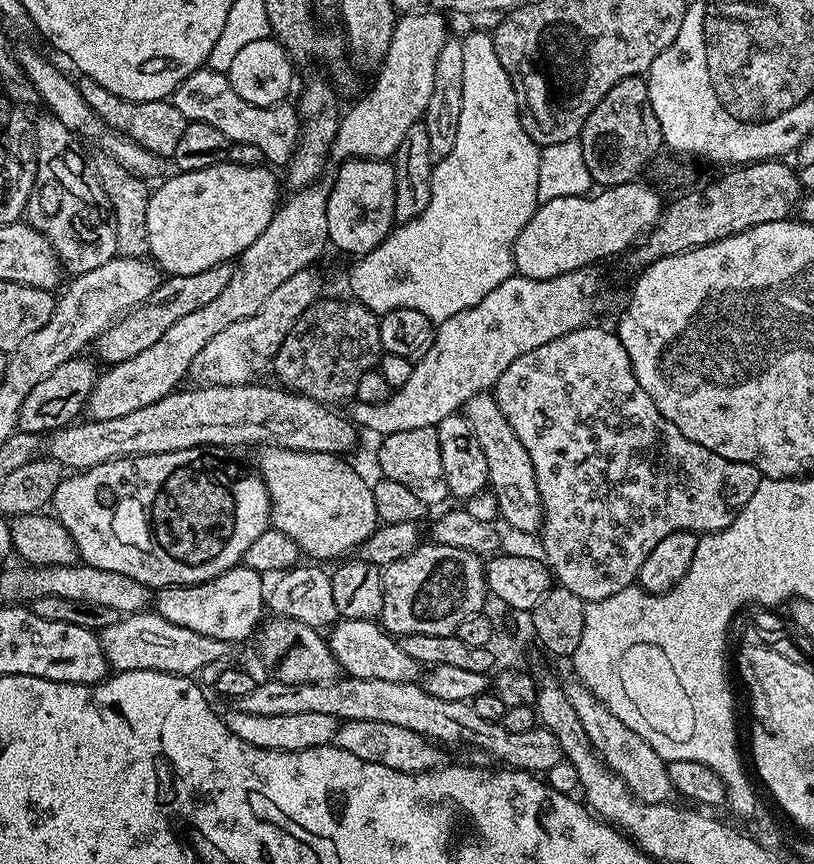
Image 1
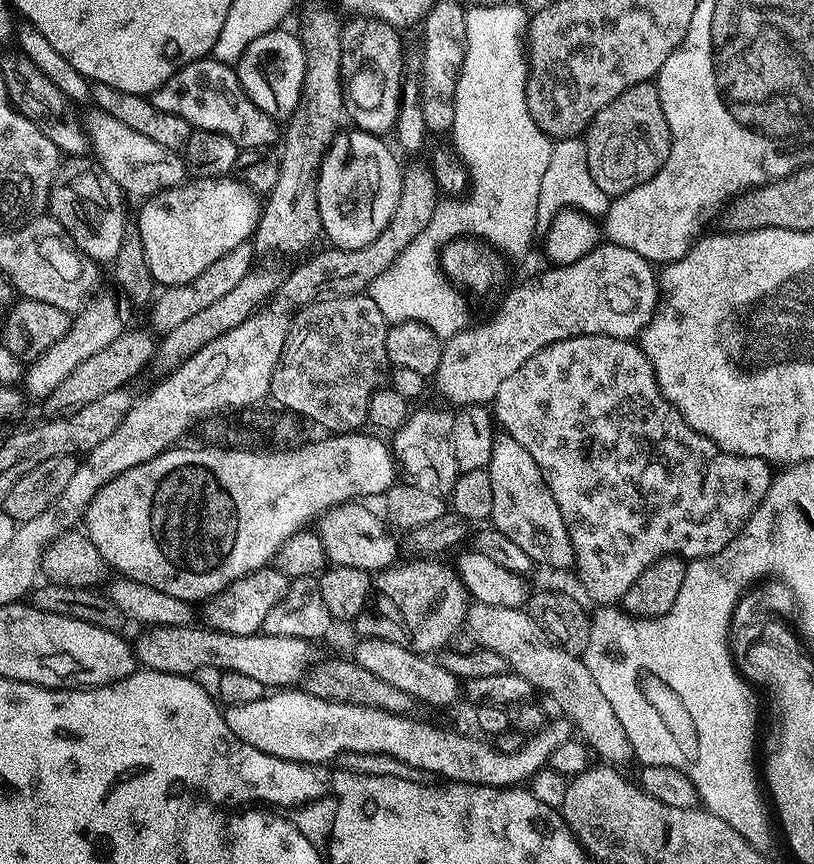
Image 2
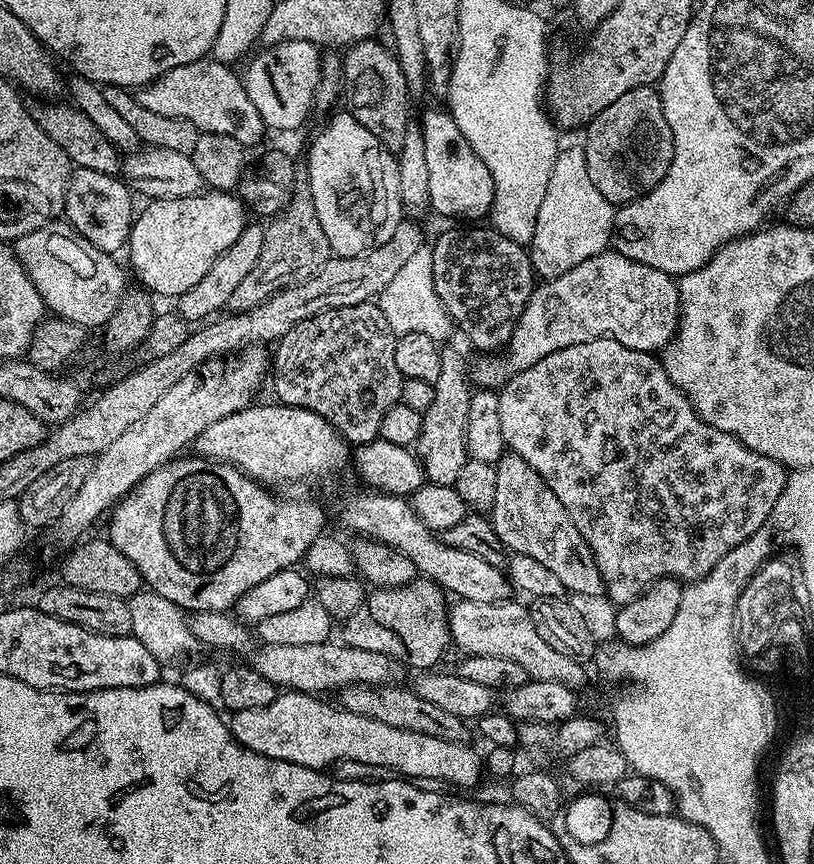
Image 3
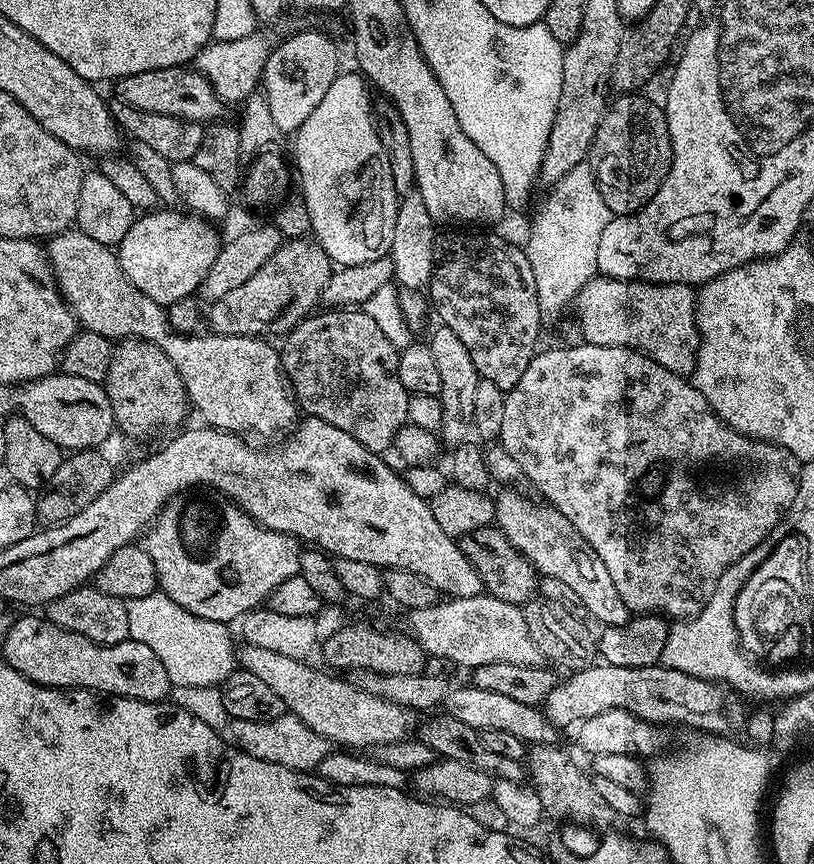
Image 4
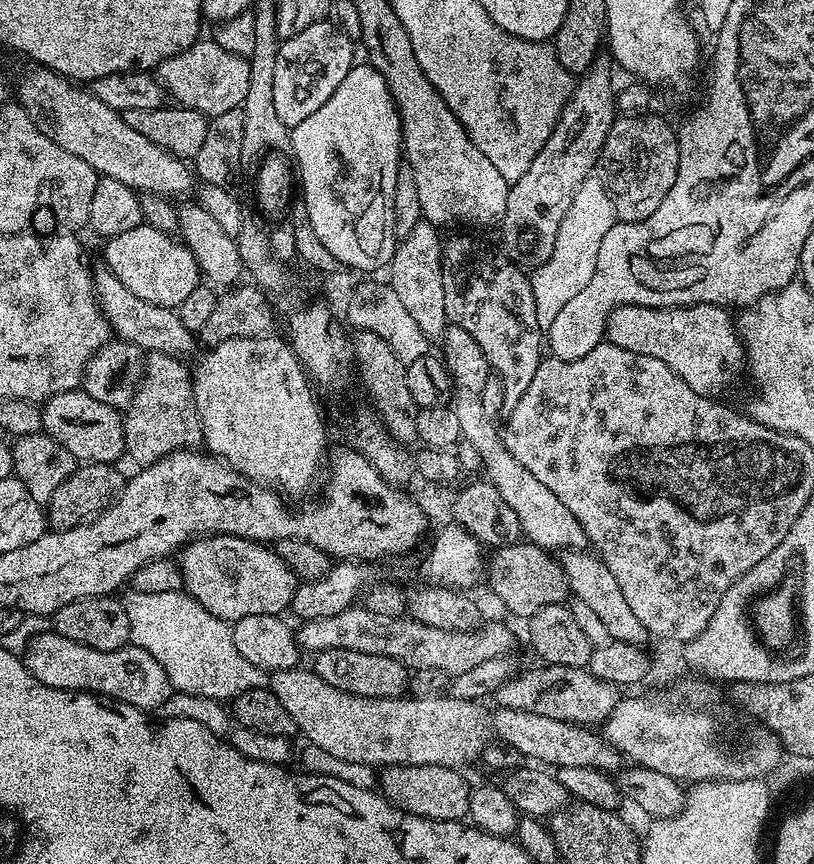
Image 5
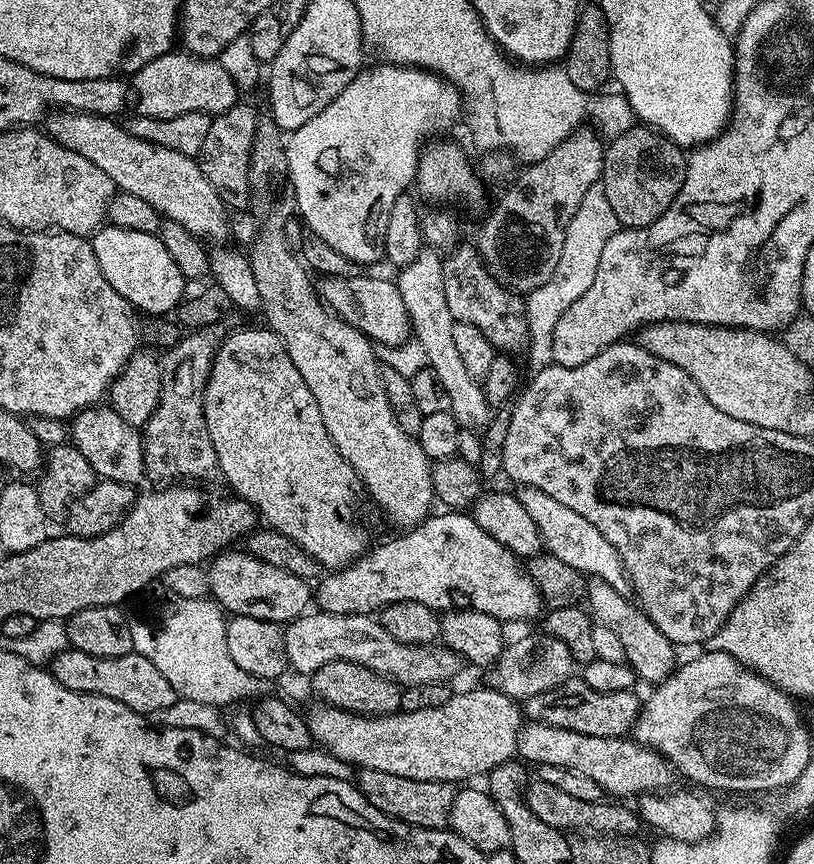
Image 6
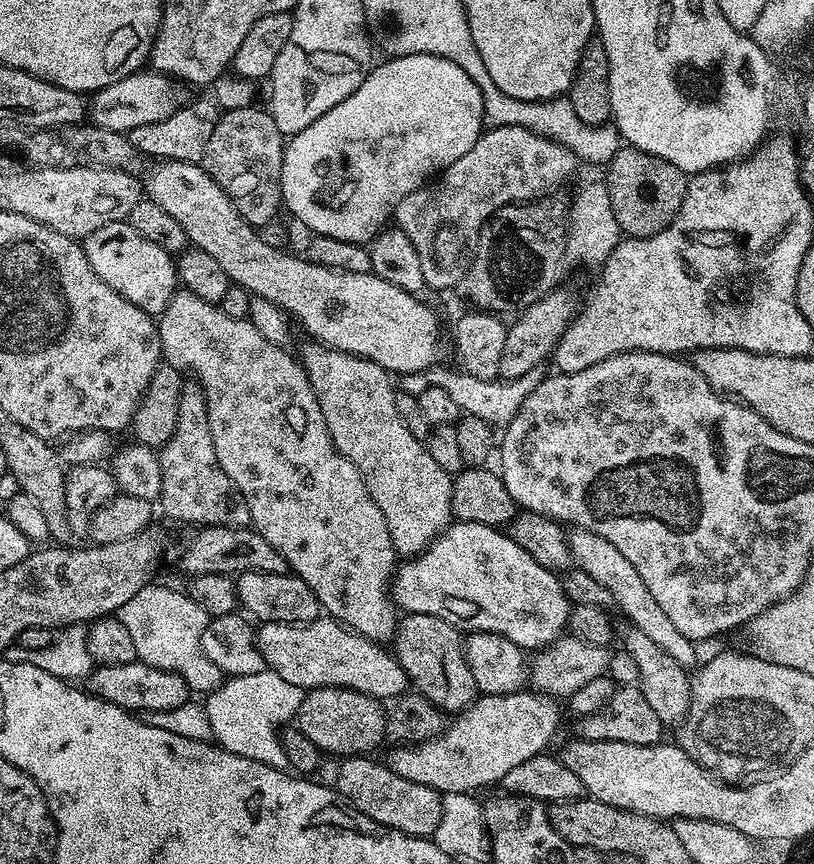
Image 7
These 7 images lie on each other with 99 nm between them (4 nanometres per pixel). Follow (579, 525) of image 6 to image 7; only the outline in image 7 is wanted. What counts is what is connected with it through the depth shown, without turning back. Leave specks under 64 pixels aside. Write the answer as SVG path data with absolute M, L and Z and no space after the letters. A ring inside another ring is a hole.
M585 528L569 531L567 538L573 561L578 568L586 574L590 574L590 578L602 582L602 586L606 586L610 590L615 605L618 608L620 606L621 610L632 619L629 621L638 630L642 630L642 634L646 634L646 638L658 642L658 646L662 646L662 650L666 650L666 654L670 654L670 658L674 658L674 662L678 662L686 670L691 669L691 664L696 660L697 645L690 638L686 638L686 634L682 634L682 630L676 629L674 622L670 622L670 618L662 610L662 606L658 606L654 594L650 594L646 582L642 582L642 574L638 574L638 570L634 570L634 566L628 561L626 554L622 554L622 550L618 550L618 546L614 546L614 542L606 542L606 538L593 532L587 532Z

